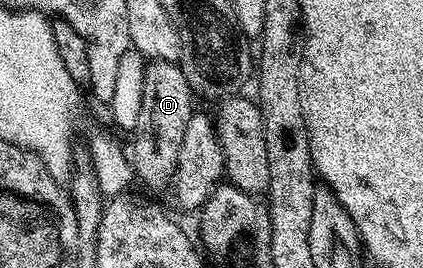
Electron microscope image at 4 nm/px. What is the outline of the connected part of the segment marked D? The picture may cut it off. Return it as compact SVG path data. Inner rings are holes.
M150 60L146 63L144 72L144 104L140 104L140 120L132 128L134 143L128 146L128 157L134 167L135 179L152 190L171 189L174 174L178 171L180 160L180 144L184 140L184 131L188 128L188 120L196 113L196 95L188 84L187 77L181 71L178 62L168 60Z

